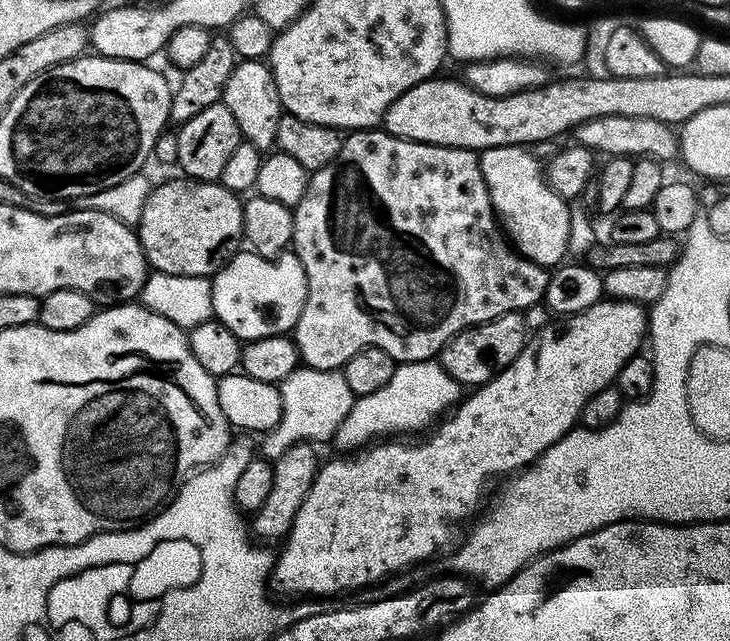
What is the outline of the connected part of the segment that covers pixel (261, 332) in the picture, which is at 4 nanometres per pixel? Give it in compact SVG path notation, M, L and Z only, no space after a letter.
M241 250L211 277L212 311L242 342L293 331L306 302L308 283L302 262L294 254L275 258Z

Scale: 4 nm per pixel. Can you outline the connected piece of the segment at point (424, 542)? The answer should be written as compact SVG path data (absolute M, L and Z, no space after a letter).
M611 298L599 300L594 306L567 317L563 323L553 322L531 333L522 354L493 380L469 391L472 393L469 396L467 393L431 429L432 436L425 440L388 438L351 454L340 454L329 464L321 463L292 529L283 541L284 549L275 557L271 587L284 596L296 596L292 598L336 596L339 592L368 588L391 572L400 572L411 564L430 559L436 548L444 548L451 542L456 524L471 521L481 511L480 499L499 476L507 477L533 464L554 442L577 427L582 406L586 406L591 396L615 385L618 370L641 351L643 340L645 343L648 317L643 304Z

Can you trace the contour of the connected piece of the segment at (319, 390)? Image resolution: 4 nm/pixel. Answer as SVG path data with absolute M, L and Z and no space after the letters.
M303 366L296 368L278 386L282 394L282 418L278 418L278 426L263 433L259 455L273 462L290 446L296 443L317 442L316 440L331 441L336 435L338 426L350 414L354 399L343 371L314 370Z

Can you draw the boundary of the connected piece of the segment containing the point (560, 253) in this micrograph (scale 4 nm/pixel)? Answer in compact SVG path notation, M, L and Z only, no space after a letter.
M518 144L486 148L479 153L480 165L490 190L492 210L512 247L530 262L551 270L569 255L568 201L549 186L545 169L532 152L535 151Z

